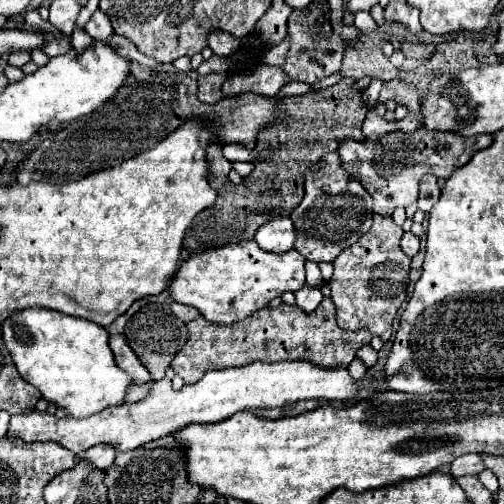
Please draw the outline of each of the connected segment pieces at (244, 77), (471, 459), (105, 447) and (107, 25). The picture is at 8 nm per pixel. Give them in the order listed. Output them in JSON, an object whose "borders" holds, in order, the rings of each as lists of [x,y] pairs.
{"borders":[[[[259,64],[251,72],[239,72],[227,78],[223,84],[225,96],[237,96],[243,92],[255,92],[263,96],[275,96],[291,78],[281,70],[281,66]]],[[[467,454],[467,456],[459,456],[457,460],[451,462],[451,474],[455,478],[461,478],[465,474],[479,474],[483,470],[483,462],[477,454]]],[[[97,444],[97,446],[89,448],[87,452],[83,452],[81,458],[89,460],[93,466],[97,466],[101,470],[107,470],[115,462],[115,450],[109,444]]],[[[97,10],[91,20],[85,24],[85,32],[95,38],[95,40],[107,40],[113,34],[111,28],[111,20],[107,20],[107,14],[103,14],[101,10]]]]}

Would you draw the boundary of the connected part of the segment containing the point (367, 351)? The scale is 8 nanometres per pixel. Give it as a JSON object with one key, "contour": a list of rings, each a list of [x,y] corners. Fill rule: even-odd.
{"contour":[[[367,344],[367,346],[363,346],[359,352],[357,352],[357,356],[371,368],[377,360],[379,360],[379,354],[373,350],[373,346],[371,344]]]}

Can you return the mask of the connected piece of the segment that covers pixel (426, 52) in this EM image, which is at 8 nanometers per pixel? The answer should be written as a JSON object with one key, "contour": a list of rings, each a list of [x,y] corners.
{"contour":[[[403,44],[403,52],[407,58],[429,58],[435,52],[435,46],[421,44]]]}

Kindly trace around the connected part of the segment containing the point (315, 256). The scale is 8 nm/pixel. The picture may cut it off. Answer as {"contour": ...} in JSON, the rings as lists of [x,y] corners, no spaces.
{"contour":[[[329,152],[305,172],[303,202],[291,212],[295,224],[295,250],[313,262],[333,262],[345,248],[355,244],[371,228],[373,200],[365,188],[341,168],[339,158]]]}

